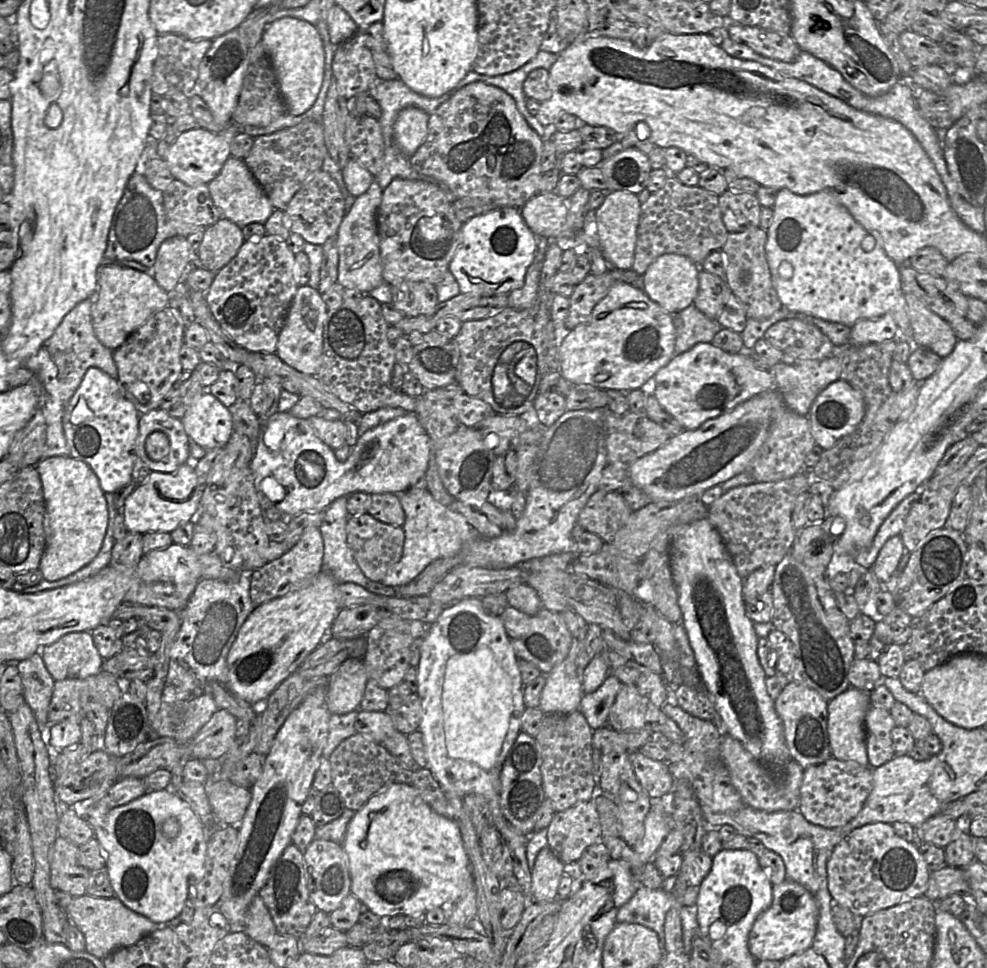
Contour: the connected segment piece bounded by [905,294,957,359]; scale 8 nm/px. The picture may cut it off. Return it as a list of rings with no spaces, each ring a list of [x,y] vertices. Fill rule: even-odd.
[[[905,294],[905,302],[914,345],[928,349],[942,359],[948,357],[957,344],[949,323],[912,294]]]

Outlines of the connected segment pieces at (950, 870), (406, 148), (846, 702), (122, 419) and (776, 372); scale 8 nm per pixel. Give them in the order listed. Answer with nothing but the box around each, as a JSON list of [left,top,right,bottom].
[[923,865,971,901],[394,107,430,158],[827,687,870,766],[63,367,140,493],[770,347,841,416]]

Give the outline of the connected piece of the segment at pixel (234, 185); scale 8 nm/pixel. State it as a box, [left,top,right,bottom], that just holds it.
[207,156,275,228]

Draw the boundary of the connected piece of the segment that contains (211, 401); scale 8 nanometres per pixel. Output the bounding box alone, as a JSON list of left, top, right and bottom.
[181,391,233,450]

